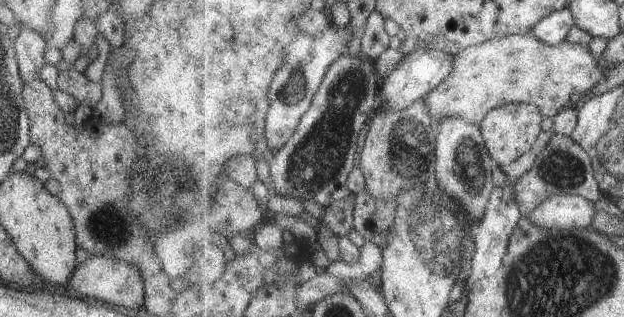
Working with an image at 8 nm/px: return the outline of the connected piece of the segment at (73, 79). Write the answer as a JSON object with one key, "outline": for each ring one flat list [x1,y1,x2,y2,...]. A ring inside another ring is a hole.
{"outline":[[74,68,58,72,56,83,58,90,72,95,77,105,84,102,89,108,95,107,102,95,100,80,97,83,88,81,82,73,77,72]]}

